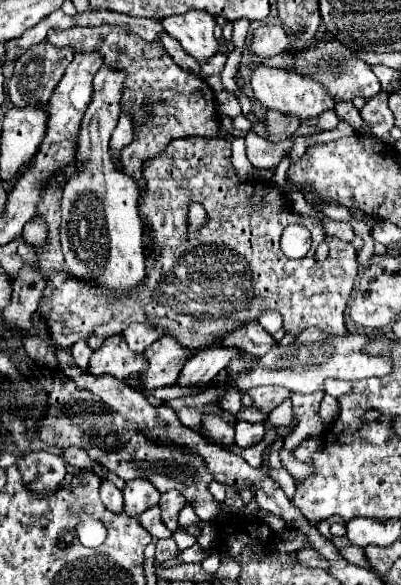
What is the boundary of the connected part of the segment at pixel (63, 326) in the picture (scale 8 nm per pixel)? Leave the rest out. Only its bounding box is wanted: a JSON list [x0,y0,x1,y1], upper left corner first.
[39,136,357,348]

